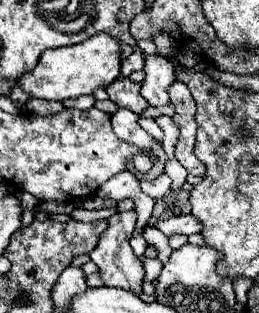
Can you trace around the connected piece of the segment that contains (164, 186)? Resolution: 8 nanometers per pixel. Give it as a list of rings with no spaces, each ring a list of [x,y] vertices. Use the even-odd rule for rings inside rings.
[[[163,172],[159,174],[155,180],[140,180],[140,187],[145,194],[153,196],[153,198],[161,198],[163,194],[169,192],[171,188],[171,178]]]

